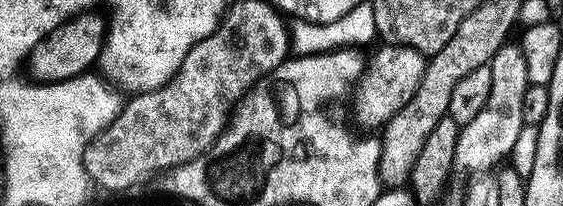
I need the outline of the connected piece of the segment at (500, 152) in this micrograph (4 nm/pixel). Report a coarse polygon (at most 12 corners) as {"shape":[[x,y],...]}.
{"shape":[[522,45],[491,58],[489,100],[459,131],[455,164],[487,172],[523,131]]}

